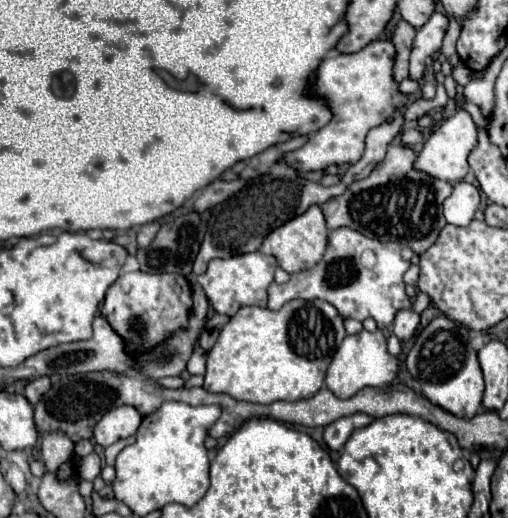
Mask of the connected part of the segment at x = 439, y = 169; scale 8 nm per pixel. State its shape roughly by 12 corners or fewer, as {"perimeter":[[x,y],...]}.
{"perimeter":[[466,110],[448,118],[416,156],[416,168],[460,182],[478,128]]}

